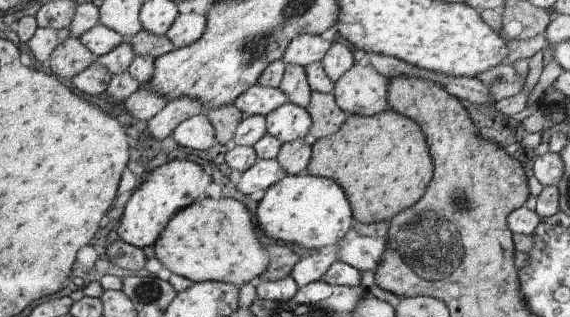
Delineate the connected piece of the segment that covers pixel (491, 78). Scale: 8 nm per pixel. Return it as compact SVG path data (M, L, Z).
M495 65L491 69L479 73L479 79L489 93L489 99L494 103L516 95L525 83L525 77L519 77L515 73L514 65Z

